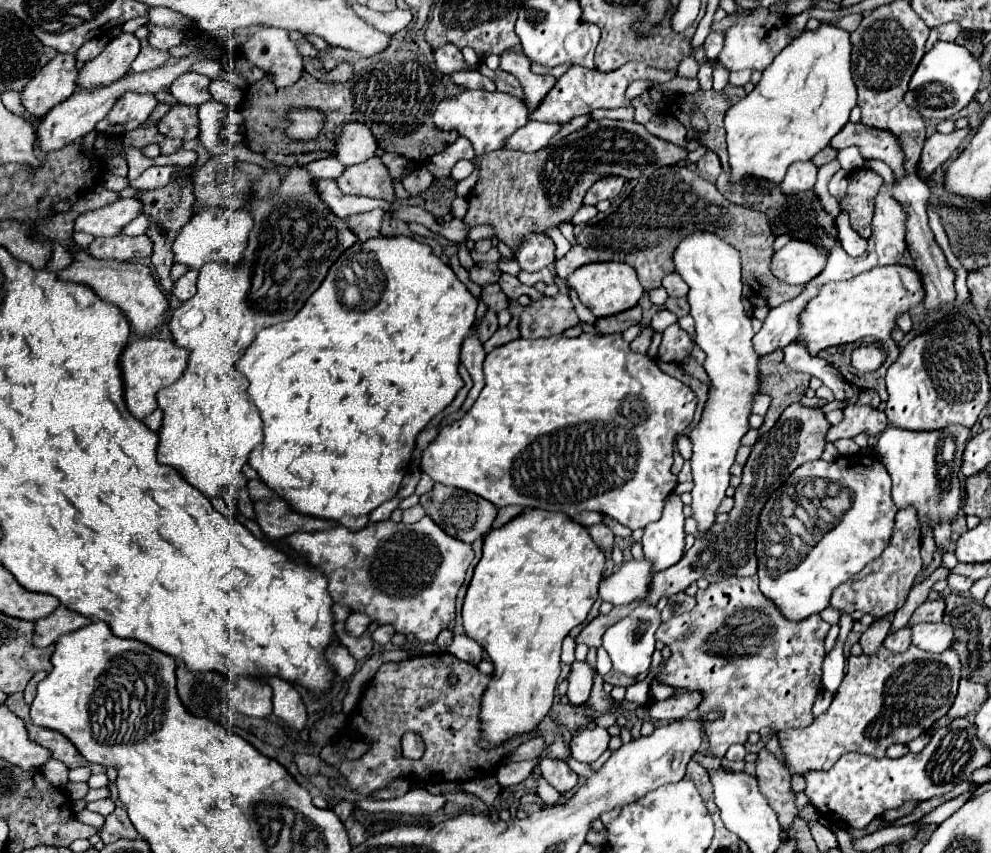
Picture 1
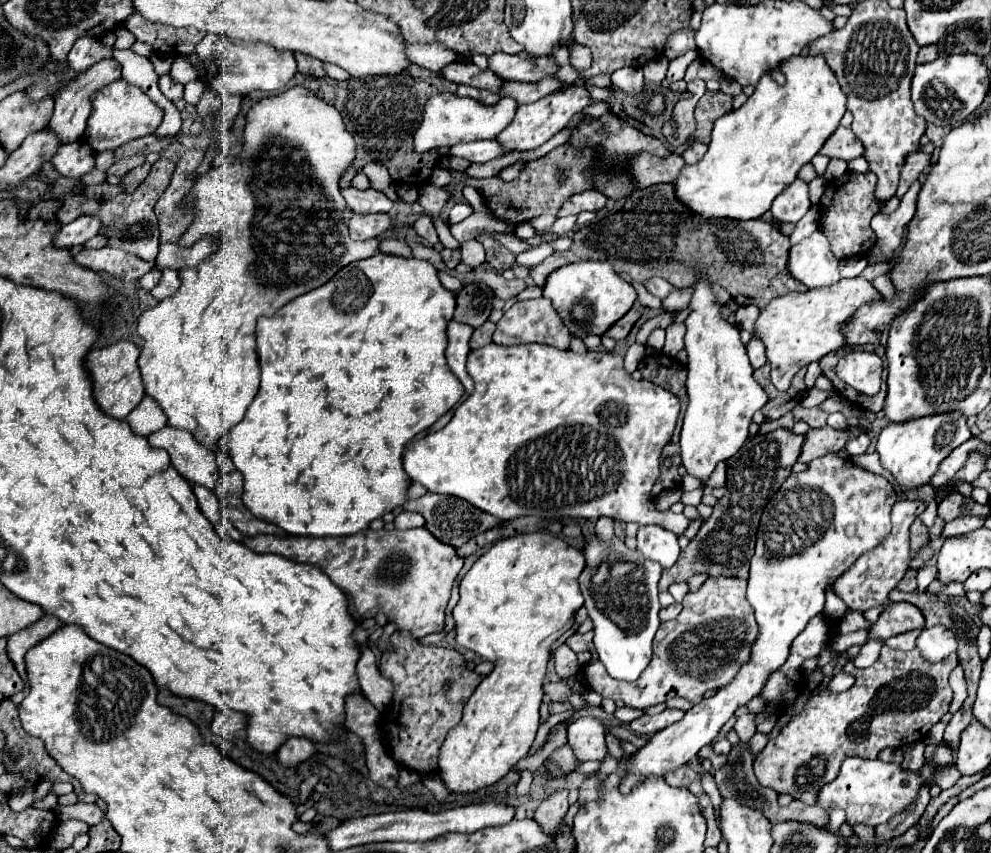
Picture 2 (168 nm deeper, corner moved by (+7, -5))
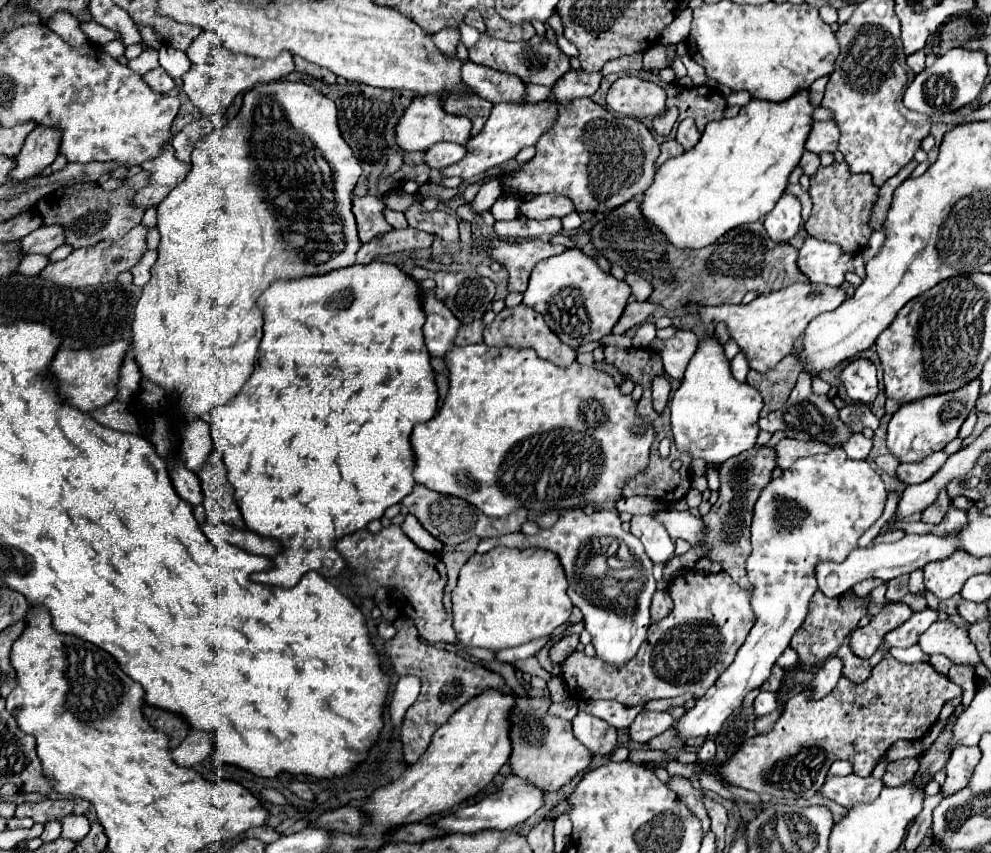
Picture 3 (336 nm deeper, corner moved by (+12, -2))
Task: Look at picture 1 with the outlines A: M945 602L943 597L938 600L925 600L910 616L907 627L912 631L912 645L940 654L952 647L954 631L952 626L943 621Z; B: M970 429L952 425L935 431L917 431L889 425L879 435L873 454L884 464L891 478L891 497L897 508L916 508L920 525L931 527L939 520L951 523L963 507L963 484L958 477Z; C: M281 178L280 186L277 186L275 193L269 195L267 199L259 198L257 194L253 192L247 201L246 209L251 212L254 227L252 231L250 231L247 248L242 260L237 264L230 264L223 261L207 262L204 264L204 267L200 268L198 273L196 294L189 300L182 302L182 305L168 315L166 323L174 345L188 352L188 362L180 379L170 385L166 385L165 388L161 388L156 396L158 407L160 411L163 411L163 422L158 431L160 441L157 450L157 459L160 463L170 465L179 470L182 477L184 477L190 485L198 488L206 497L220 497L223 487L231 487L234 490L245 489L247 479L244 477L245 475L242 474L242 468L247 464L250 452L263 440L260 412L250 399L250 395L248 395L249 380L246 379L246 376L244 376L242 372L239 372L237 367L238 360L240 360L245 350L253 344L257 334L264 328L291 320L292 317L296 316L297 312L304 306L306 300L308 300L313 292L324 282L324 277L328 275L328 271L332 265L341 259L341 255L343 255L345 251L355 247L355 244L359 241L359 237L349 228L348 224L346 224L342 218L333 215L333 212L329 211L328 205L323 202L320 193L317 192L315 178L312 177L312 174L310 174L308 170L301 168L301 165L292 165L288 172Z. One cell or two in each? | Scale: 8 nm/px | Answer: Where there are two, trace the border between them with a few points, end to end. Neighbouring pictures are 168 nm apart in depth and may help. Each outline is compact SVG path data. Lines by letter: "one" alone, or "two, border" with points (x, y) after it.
A: two, border (942, 621), (915, 623), (910, 627)
B: one
C: one

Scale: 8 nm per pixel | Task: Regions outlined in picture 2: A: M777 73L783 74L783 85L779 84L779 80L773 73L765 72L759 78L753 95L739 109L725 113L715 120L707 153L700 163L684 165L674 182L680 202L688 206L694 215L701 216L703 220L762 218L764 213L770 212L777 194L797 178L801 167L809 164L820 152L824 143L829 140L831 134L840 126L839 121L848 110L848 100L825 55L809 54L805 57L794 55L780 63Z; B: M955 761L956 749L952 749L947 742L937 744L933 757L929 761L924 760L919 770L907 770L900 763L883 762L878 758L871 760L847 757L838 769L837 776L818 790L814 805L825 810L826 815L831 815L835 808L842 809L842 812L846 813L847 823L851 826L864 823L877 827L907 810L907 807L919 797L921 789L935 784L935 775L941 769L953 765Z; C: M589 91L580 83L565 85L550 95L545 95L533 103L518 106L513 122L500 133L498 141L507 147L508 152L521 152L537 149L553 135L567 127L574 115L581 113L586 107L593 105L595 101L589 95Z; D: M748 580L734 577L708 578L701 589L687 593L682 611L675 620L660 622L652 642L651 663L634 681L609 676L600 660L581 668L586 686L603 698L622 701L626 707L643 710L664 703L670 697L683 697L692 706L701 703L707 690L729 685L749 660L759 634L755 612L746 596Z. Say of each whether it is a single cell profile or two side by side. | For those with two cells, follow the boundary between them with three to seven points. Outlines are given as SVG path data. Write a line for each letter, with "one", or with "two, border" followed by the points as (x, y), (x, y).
A: one
B: one
C: one
D: one

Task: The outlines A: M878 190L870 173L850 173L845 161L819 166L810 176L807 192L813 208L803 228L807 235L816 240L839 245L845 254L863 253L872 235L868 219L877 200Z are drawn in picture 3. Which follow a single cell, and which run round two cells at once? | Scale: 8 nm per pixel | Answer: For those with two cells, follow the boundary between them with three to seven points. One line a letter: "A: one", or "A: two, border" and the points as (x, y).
A: one

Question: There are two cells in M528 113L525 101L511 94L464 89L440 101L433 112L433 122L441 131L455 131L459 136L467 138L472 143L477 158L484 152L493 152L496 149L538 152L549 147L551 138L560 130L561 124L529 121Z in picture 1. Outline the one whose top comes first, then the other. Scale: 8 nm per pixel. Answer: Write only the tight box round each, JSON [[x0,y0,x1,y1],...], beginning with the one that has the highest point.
[[433,89,529,158],[501,121,561,153]]

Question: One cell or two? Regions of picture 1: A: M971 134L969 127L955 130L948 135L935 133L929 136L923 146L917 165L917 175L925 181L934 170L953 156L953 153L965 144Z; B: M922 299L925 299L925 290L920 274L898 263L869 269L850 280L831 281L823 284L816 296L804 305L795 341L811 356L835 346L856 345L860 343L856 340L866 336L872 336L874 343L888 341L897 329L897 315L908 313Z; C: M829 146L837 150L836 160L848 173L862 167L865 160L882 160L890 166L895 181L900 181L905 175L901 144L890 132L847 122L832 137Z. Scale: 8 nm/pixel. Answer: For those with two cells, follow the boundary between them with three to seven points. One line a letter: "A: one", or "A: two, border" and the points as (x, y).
A: one
B: one
C: two, border (837, 151), (848, 145), (853, 145), (859, 151), (860, 157), (863, 160)

